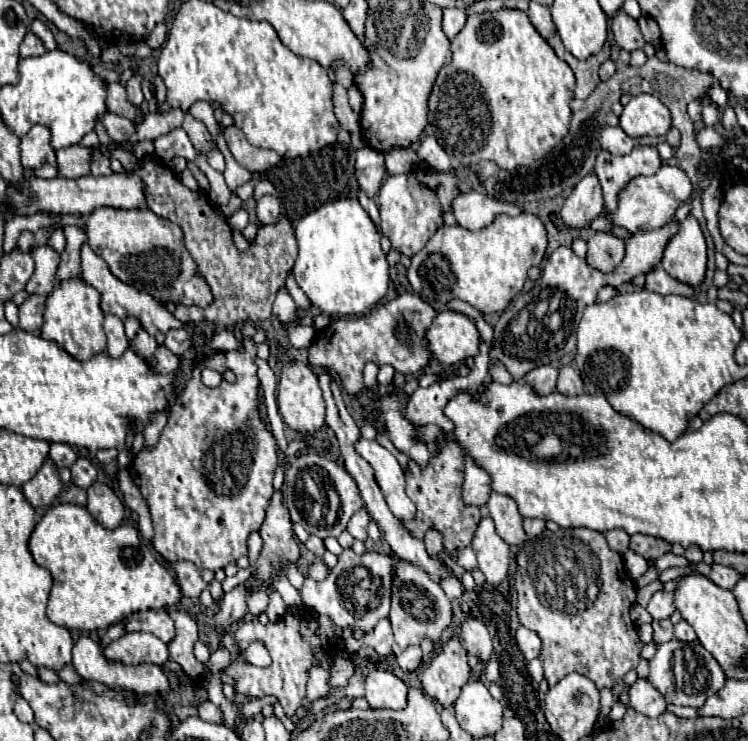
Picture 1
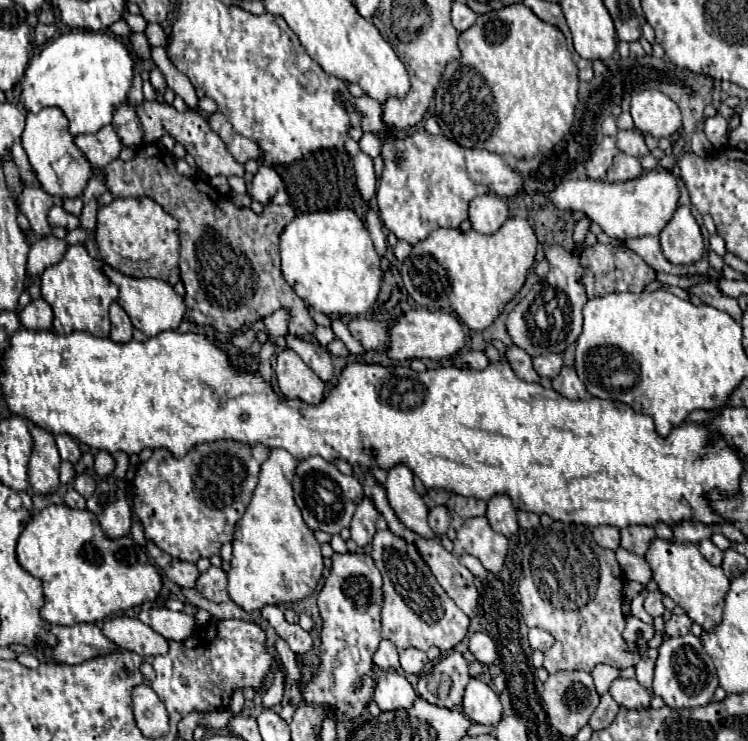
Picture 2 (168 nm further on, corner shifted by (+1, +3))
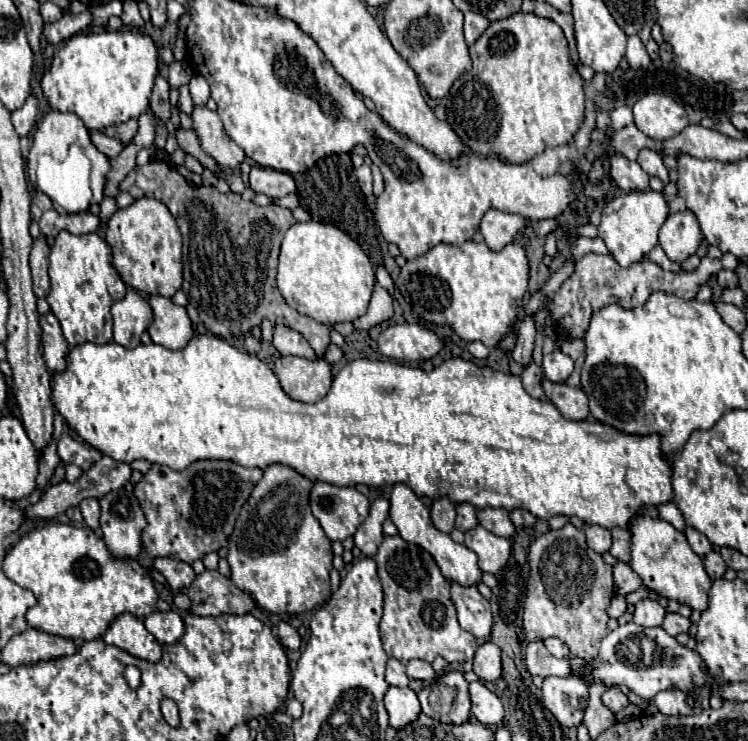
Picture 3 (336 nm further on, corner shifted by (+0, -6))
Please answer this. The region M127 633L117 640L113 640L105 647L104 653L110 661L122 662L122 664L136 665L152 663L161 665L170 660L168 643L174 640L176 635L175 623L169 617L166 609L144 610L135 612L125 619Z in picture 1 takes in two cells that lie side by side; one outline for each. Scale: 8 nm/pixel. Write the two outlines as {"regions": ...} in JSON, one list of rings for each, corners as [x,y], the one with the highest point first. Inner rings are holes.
{"regions":[[[[166,609],[135,612],[125,619],[129,632],[145,631],[157,636],[162,642],[170,643],[176,635],[175,623]]],[[[145,631],[129,632],[113,640],[104,653],[110,661],[136,665],[152,663],[161,665],[170,660],[168,643]]]]}

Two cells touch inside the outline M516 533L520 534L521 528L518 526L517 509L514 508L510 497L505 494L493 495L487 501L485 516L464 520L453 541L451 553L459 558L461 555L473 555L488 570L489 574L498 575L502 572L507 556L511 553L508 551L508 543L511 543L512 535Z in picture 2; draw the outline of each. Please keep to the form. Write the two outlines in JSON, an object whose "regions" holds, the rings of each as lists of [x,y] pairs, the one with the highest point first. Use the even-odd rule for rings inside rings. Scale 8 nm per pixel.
{"regions":[[[[505,494],[493,495],[488,499],[485,516],[493,531],[501,533],[510,540],[513,539],[512,535],[521,533],[517,521],[517,509],[514,508],[510,497]]],[[[486,516],[464,520],[453,541],[453,555],[473,555],[488,570],[489,574],[498,575],[510,555],[509,538],[497,533],[490,527]]]]}

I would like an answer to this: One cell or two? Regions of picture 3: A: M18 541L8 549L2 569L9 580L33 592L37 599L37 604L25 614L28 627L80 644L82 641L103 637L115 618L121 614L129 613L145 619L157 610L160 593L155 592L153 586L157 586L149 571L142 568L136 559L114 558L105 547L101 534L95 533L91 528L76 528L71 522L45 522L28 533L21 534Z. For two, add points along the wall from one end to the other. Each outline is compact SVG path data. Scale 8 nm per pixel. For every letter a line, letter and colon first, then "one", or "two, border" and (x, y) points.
A: one

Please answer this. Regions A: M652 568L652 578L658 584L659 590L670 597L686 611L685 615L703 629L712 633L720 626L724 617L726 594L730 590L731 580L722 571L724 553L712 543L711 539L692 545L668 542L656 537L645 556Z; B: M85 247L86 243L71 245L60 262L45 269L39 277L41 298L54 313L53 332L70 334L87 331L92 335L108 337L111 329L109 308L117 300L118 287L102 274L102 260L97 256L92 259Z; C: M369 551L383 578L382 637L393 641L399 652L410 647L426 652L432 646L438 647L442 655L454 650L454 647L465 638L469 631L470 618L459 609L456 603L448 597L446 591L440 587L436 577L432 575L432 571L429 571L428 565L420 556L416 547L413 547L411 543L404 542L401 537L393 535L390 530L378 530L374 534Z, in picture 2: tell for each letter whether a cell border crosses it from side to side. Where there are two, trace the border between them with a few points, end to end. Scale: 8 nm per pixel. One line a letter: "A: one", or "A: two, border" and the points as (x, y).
A: two, border (697, 546), (699, 552), (712, 565), (720, 567)
B: one
C: one

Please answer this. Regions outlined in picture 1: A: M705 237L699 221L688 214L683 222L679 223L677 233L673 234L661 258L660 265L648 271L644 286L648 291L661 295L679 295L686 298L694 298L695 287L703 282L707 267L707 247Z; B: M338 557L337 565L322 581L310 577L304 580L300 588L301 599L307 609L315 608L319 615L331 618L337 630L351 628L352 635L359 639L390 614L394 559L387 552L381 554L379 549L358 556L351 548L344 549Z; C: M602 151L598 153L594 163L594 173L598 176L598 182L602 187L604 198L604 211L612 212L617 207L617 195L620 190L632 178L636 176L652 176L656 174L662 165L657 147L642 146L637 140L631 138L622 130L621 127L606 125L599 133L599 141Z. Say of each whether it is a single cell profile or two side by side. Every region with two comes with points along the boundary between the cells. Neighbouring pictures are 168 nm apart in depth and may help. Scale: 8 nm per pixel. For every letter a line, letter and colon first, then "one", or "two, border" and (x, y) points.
A: two, border (658, 266), (680, 281), (694, 287)
B: one
C: two, border (636, 142), (632, 149), (625, 154), (613, 154), (604, 149), (602, 150)

